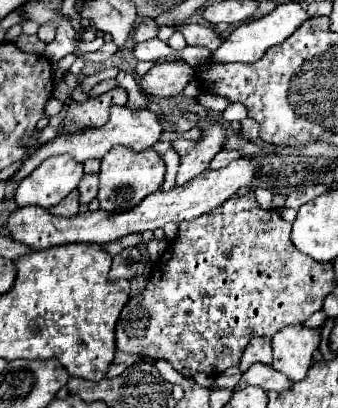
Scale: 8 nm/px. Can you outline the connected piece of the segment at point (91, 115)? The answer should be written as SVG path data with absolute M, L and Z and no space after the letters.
M112 88L106 94L100 94L96 98L88 98L82 104L72 102L70 112L64 118L62 132L70 134L72 130L82 130L84 126L102 126L108 122L108 106L120 104L124 106L128 102L128 94L124 88Z

